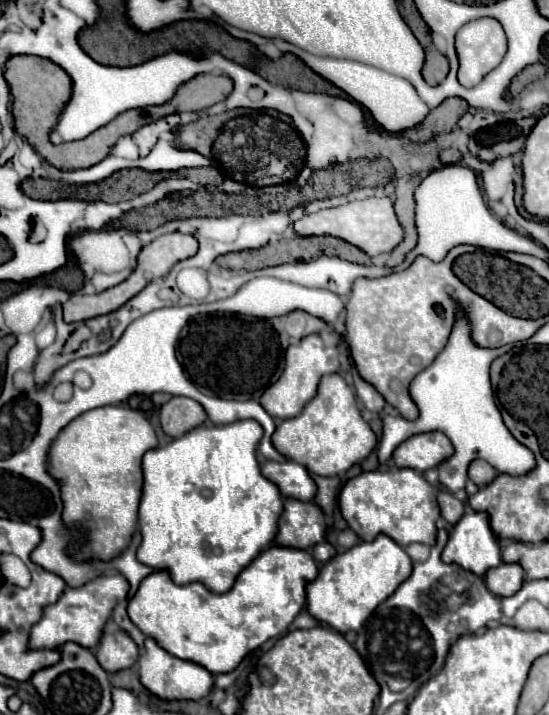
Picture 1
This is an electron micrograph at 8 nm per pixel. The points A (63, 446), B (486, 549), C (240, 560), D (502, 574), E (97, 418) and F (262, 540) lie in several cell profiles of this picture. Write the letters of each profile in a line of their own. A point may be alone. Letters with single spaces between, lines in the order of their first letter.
A E
B
C F
D

